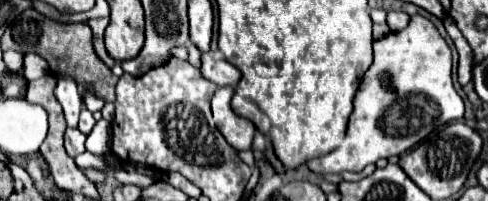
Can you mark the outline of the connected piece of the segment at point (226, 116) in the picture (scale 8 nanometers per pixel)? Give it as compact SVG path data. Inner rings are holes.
M223 86L215 92L213 102L211 102L213 118L215 118L219 132L225 136L225 140L235 150L251 150L255 126L247 118L241 118L233 112L233 108L231 108L233 92L235 92L235 88L231 88L231 86Z

